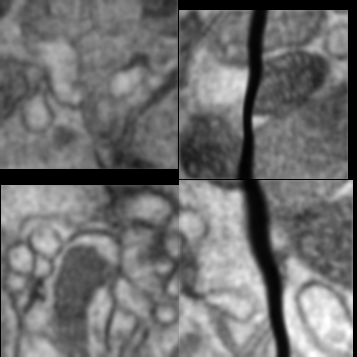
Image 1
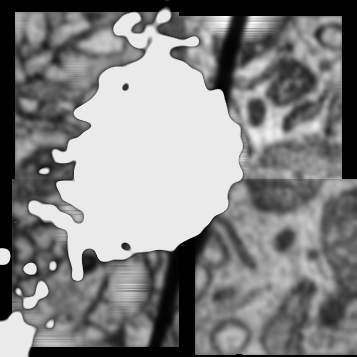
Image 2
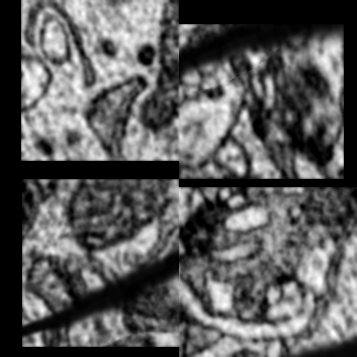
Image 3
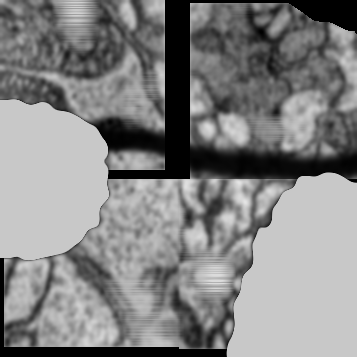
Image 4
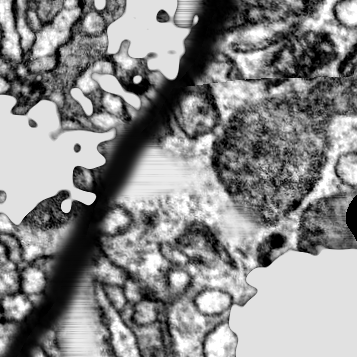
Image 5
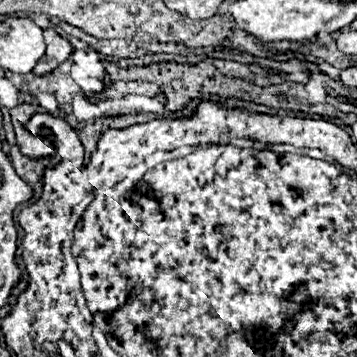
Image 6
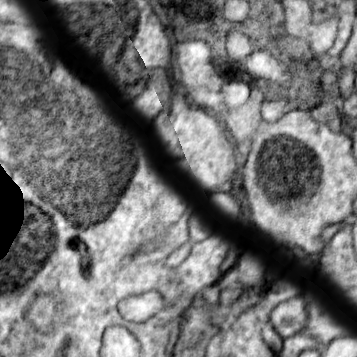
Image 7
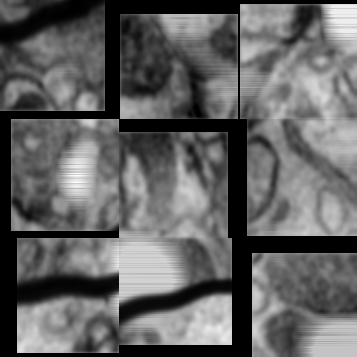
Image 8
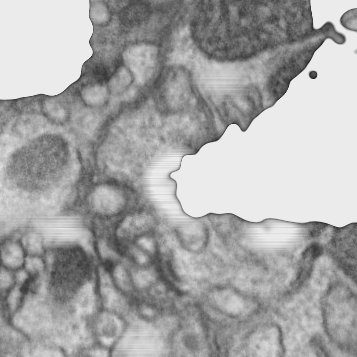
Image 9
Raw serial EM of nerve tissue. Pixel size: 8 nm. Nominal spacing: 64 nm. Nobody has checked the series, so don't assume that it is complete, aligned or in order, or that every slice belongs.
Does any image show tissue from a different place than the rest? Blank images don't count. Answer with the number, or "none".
6

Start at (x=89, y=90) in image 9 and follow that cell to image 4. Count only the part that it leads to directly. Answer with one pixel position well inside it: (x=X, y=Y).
(x=236, y=127)

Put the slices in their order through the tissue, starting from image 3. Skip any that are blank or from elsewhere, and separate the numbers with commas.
3, 2, 5, 7, 9, 8, 1, 4

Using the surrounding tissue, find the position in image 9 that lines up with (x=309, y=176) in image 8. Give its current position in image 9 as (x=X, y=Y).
(x=289, y=313)

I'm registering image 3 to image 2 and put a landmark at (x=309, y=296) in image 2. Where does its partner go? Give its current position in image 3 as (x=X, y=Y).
(x=140, y=95)

